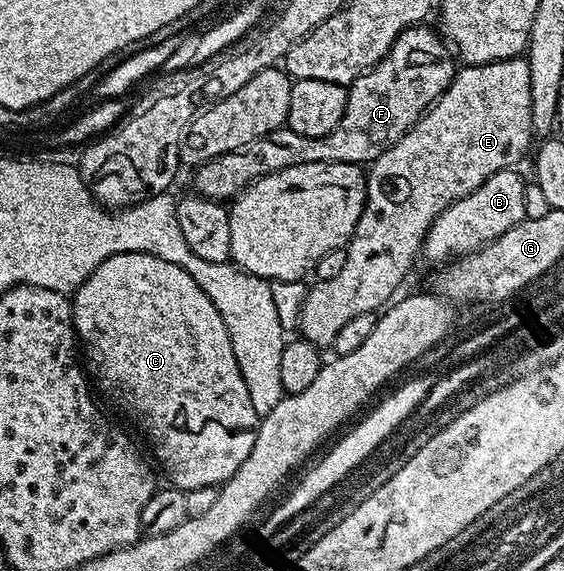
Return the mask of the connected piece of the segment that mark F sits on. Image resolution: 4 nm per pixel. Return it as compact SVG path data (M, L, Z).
M426 24L409 26L371 70L350 83L344 116L340 116L340 124L333 132L324 136L300 136L300 132L288 128L268 132L252 140L252 144L244 144L244 148L224 152L197 167L193 171L193 189L213 202L225 203L237 198L256 180L296 164L374 162L399 142L450 87L456 73L454 62L451 47L437 29L429 30Z

